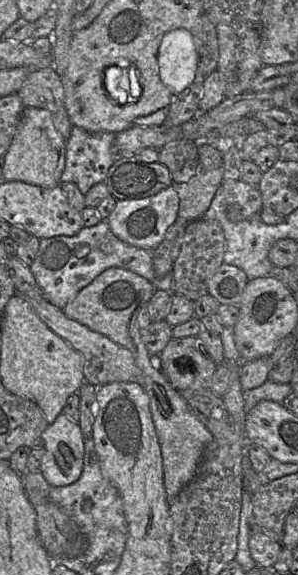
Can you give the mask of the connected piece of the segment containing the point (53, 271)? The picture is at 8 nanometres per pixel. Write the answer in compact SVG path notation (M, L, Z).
M106 220L86 227L74 236L55 236L40 240L38 253L30 266L45 298L60 309L64 309L77 293L87 286L95 277L110 267L130 270L147 280L155 287L172 292L171 275L163 279L157 278L153 269L153 250L138 248L117 238Z

